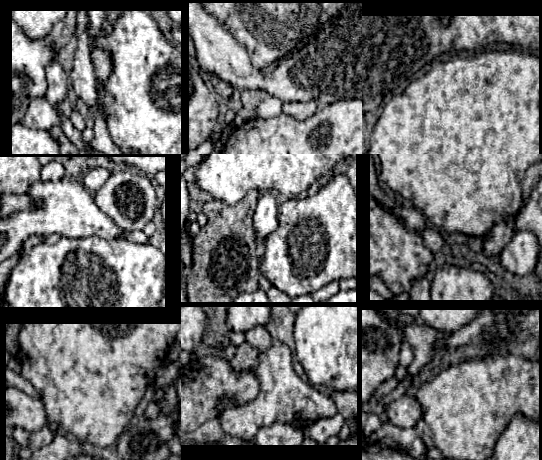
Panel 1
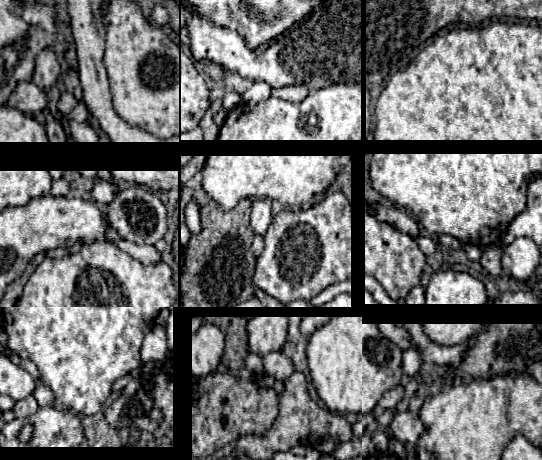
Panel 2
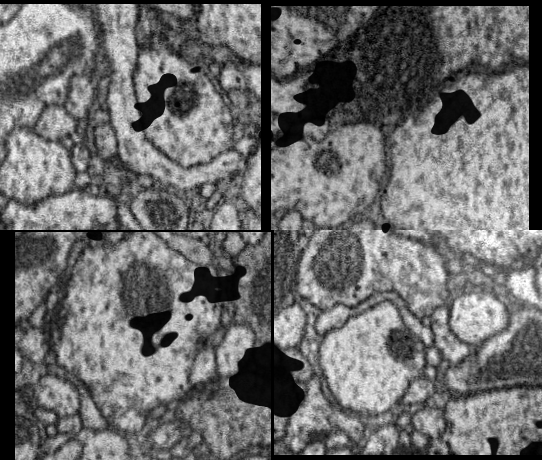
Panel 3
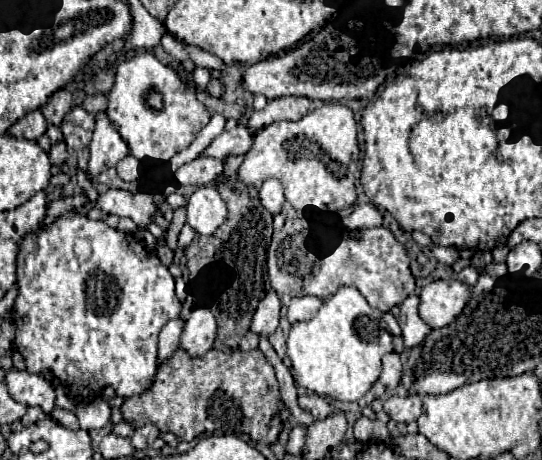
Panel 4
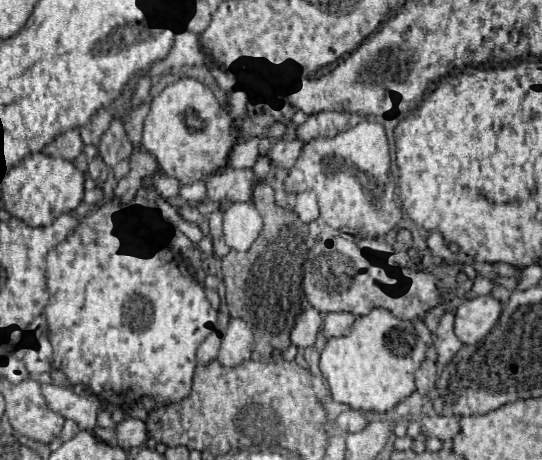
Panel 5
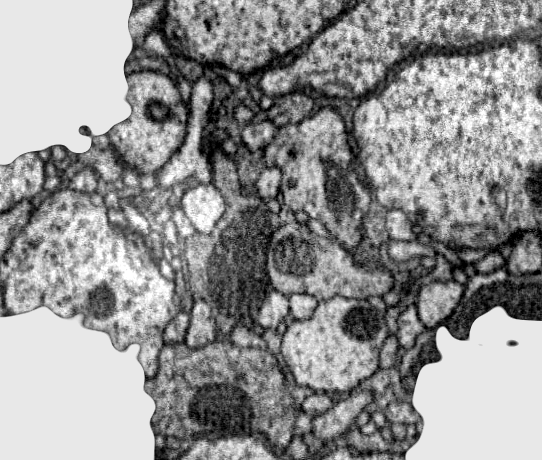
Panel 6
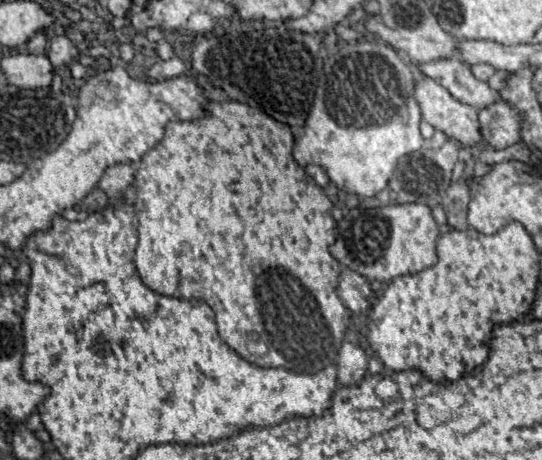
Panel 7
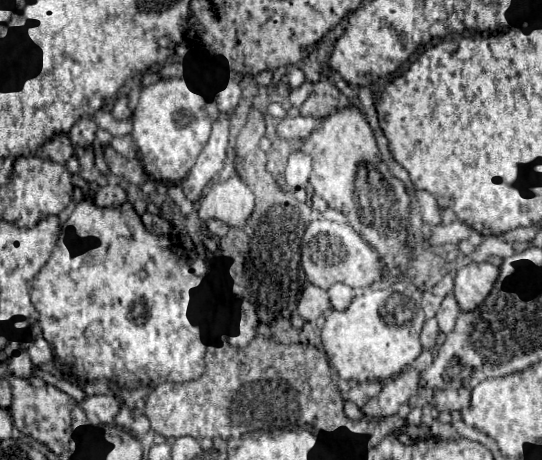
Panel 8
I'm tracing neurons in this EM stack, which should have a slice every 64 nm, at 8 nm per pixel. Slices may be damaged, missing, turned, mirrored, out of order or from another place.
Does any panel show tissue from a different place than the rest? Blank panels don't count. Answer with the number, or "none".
7

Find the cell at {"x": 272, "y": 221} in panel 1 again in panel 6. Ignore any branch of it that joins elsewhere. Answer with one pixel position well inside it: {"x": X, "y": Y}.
{"x": 268, "y": 186}

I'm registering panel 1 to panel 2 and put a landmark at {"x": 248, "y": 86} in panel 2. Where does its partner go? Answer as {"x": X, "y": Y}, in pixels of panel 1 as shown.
{"x": 257, "y": 103}

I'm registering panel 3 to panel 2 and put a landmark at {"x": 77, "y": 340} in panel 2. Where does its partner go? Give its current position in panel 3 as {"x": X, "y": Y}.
{"x": 124, "y": 362}

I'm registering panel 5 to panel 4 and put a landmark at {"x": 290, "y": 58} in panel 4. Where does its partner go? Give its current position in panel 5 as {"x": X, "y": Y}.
{"x": 327, "y": 74}

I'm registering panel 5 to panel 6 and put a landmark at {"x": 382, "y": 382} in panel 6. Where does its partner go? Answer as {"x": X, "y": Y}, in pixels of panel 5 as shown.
{"x": 418, "y": 398}

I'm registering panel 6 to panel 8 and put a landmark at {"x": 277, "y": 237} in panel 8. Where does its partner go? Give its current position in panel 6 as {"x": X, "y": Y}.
{"x": 243, "y": 241}

